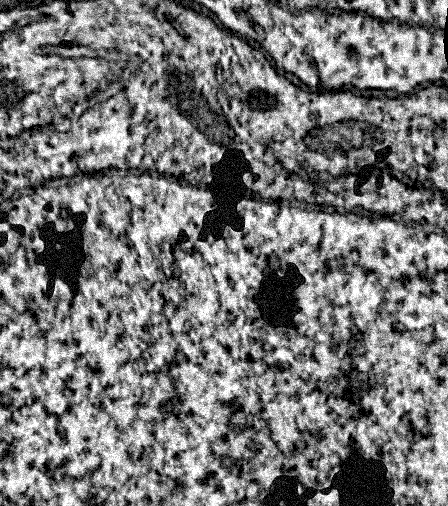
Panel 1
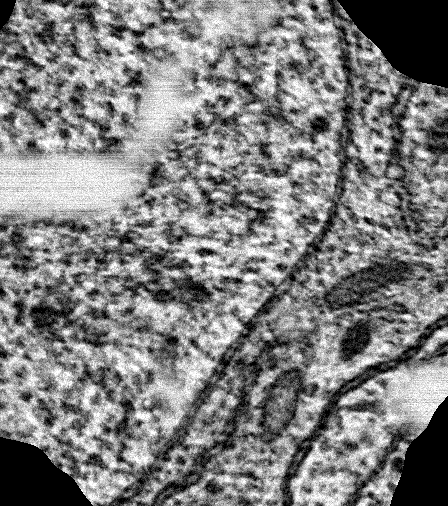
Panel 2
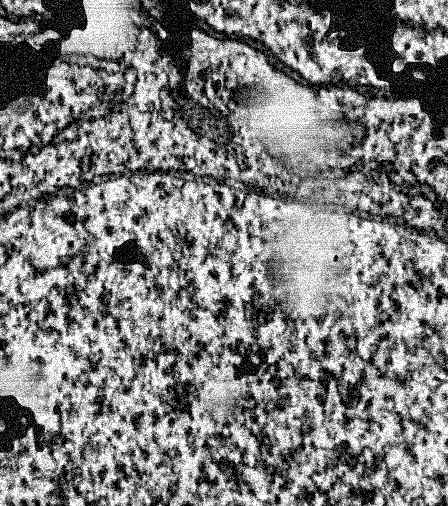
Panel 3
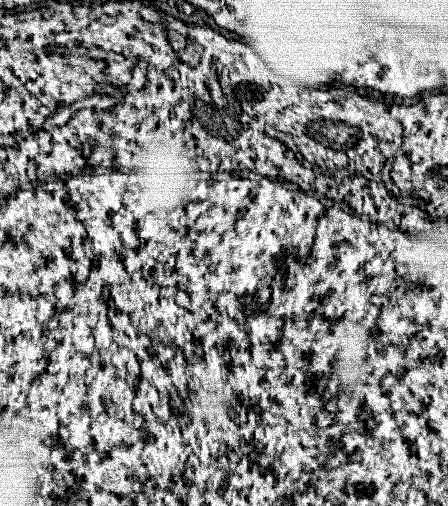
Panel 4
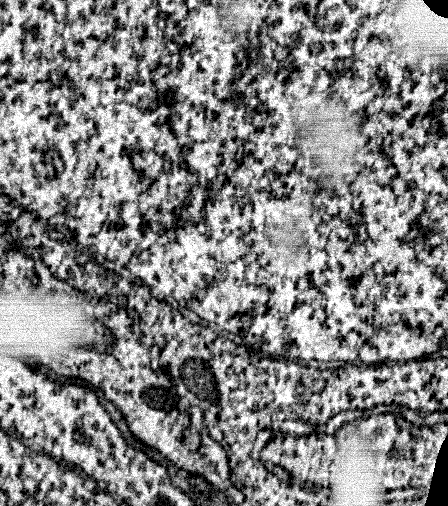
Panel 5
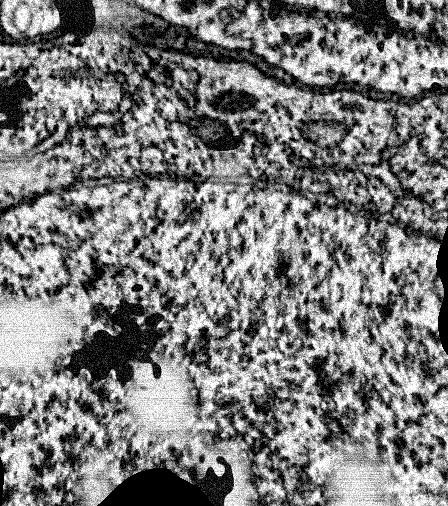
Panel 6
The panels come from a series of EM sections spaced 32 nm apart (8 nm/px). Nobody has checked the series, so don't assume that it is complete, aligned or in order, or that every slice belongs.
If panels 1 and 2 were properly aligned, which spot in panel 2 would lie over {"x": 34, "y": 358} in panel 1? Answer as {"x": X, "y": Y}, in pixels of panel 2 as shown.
{"x": 208, "y": 33}

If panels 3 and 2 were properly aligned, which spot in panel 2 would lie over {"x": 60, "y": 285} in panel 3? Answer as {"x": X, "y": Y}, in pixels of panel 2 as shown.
{"x": 260, "y": 84}

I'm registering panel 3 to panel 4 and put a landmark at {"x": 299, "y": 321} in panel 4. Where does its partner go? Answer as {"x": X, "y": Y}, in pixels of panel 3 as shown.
{"x": 309, "y": 321}

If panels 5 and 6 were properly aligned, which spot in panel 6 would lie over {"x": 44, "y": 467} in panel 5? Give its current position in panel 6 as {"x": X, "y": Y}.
{"x": 330, "y": 3}

